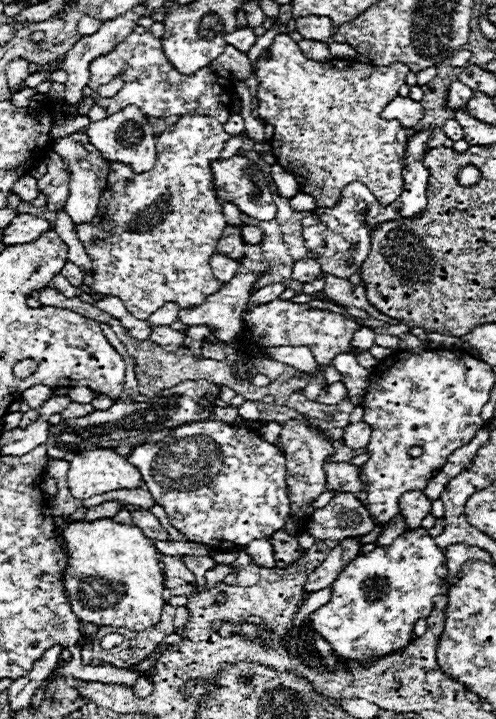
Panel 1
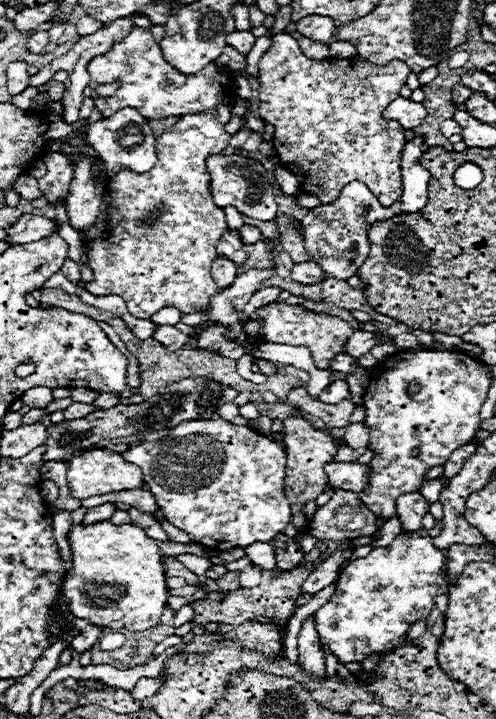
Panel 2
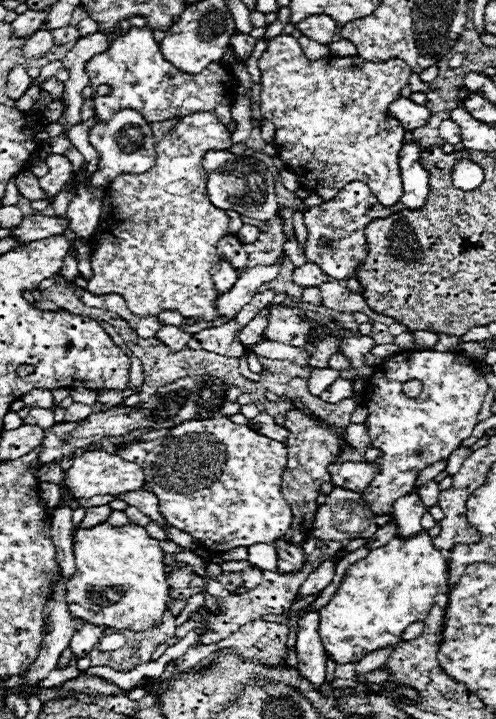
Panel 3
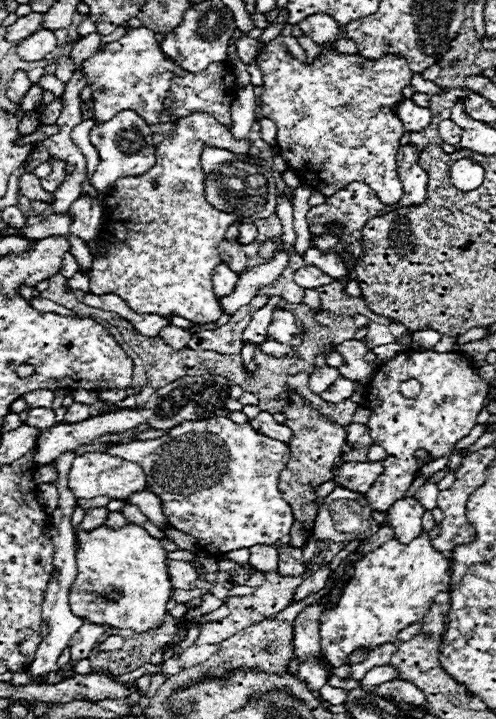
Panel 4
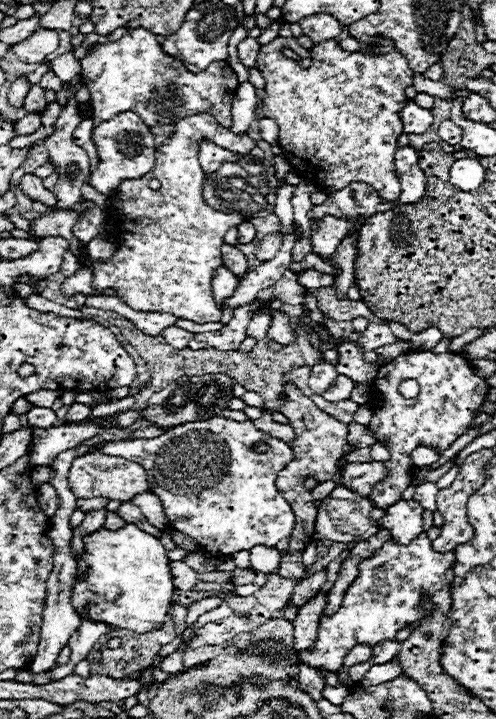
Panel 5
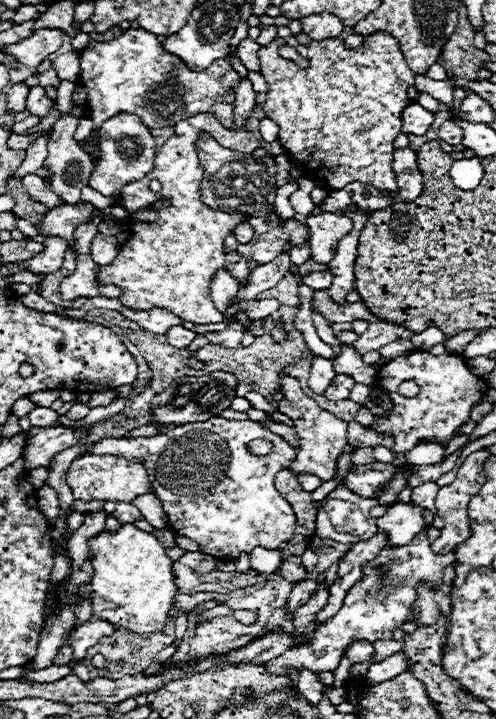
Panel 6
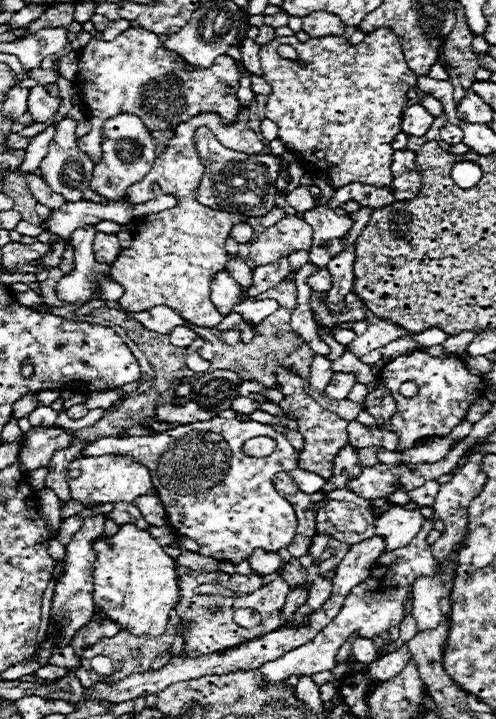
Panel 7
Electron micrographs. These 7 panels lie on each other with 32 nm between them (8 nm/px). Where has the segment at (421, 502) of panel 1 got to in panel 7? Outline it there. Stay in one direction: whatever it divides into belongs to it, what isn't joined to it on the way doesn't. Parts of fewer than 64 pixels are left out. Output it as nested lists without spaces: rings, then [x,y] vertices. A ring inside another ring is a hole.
[[[392,506],[384,516],[376,518],[376,534],[384,536],[386,550],[406,546],[422,530],[424,516],[420,510],[406,510],[404,506]]]

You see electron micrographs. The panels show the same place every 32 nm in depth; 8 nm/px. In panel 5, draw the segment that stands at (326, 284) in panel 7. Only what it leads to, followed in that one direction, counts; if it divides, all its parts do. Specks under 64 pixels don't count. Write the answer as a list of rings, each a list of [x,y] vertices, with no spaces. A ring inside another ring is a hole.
[[[300,270],[300,272],[296,272],[296,280],[300,286],[304,286],[308,290],[318,290],[318,288],[330,286],[334,282],[334,278],[330,274],[324,274],[318,270]]]

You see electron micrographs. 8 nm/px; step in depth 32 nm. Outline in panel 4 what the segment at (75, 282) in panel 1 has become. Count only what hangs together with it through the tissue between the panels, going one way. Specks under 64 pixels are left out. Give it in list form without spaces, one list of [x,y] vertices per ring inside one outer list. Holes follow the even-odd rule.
[[[68,252],[66,256],[64,256],[64,266],[62,266],[62,270],[60,270],[60,274],[64,276],[64,278],[72,278],[74,274],[78,272],[78,264],[76,264],[76,260],[74,260],[74,256]]]

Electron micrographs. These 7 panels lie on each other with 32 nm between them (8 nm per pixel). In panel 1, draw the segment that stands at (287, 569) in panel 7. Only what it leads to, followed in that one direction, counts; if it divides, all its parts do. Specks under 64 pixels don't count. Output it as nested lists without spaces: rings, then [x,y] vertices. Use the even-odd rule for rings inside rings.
[[[286,528],[278,530],[270,538],[270,542],[272,542],[272,548],[274,548],[274,560],[276,560],[276,566],[278,568],[290,566],[302,554],[302,550],[298,546],[298,536],[296,534],[290,534]]]

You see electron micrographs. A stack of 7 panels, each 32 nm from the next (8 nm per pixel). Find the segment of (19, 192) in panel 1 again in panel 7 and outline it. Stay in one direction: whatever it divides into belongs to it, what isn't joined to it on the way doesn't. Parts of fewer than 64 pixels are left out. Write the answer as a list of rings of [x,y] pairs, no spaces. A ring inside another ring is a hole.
[[[28,174],[28,176],[26,176],[26,184],[28,184],[28,190],[32,192],[32,196],[34,196],[40,204],[48,206],[50,210],[58,210],[60,204],[64,204],[64,198],[62,198],[60,194],[52,192],[50,186],[48,186],[40,176]]]

